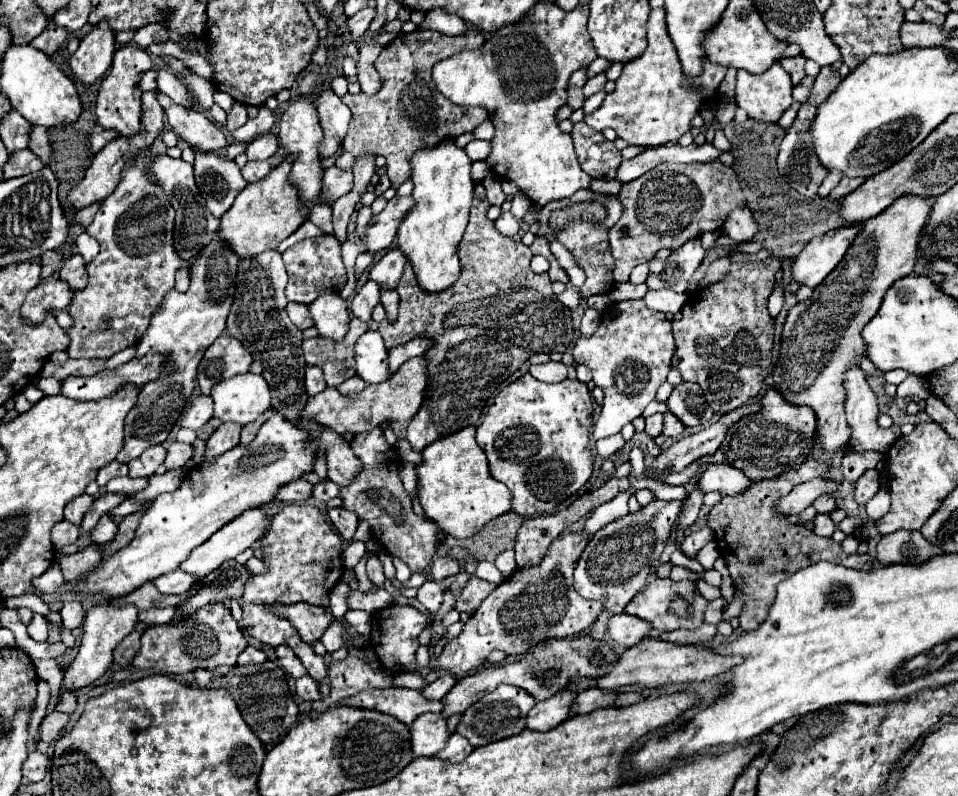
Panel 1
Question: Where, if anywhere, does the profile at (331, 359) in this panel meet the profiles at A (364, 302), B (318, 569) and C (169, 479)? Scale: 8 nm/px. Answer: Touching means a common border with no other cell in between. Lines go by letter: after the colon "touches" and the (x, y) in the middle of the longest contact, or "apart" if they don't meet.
A: touches (360, 319)
B: apart
C: apart

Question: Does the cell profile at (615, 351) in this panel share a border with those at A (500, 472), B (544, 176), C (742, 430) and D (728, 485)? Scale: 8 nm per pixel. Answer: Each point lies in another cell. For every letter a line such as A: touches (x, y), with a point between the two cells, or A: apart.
A: touches (592, 428)
B: apart
C: apart
D: apart

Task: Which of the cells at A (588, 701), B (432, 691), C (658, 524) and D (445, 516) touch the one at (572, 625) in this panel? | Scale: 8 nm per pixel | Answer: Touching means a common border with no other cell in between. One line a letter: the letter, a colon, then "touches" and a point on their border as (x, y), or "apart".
A: apart
B: touches (451, 673)
C: touches (591, 599)
D: apart

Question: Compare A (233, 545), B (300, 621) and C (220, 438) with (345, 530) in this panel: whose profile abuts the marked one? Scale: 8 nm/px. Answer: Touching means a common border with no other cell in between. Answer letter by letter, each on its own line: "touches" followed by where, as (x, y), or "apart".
A: apart
B: apart
C: apart

